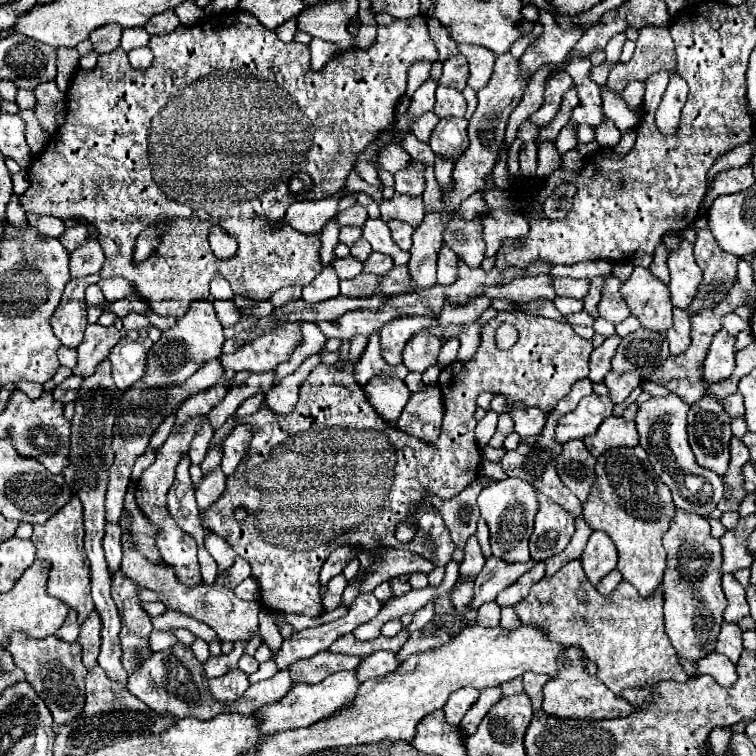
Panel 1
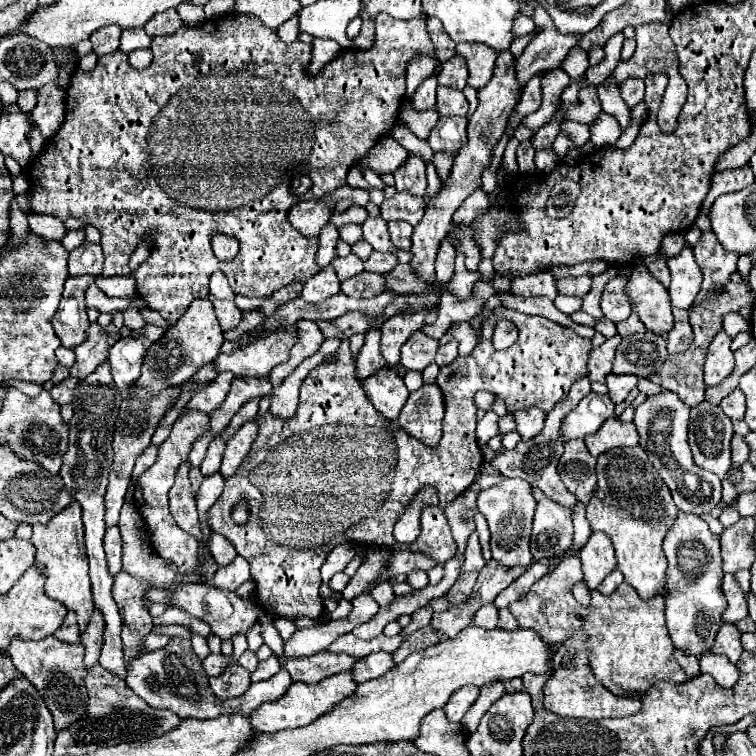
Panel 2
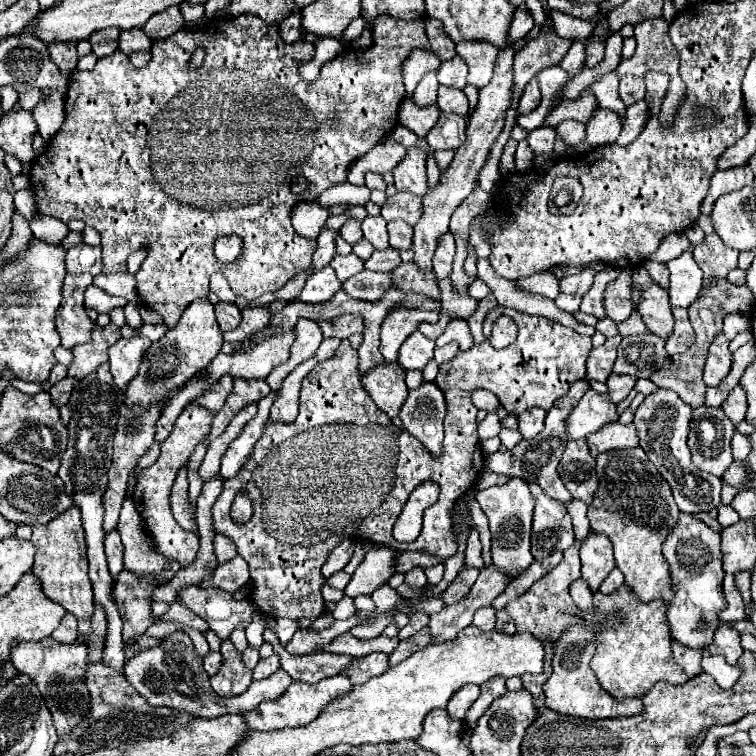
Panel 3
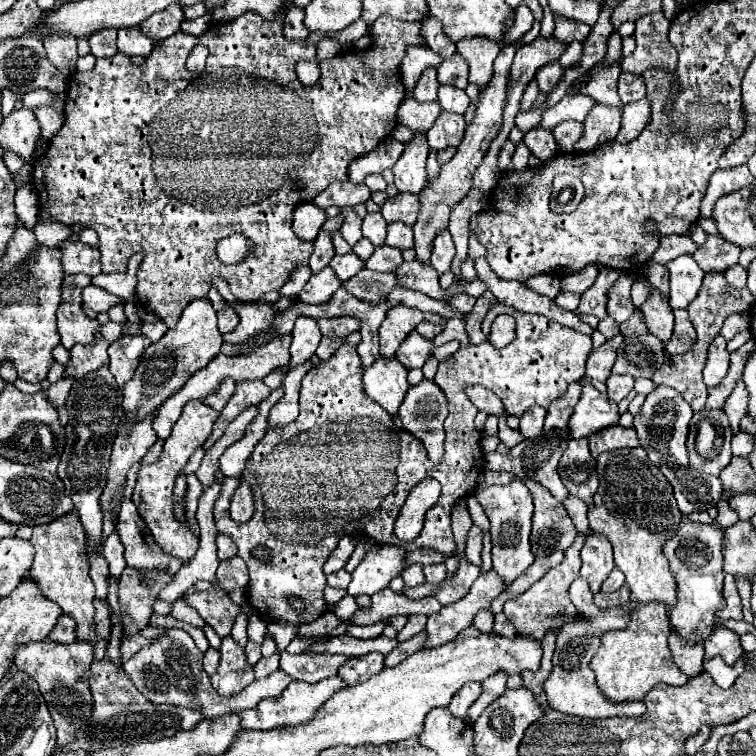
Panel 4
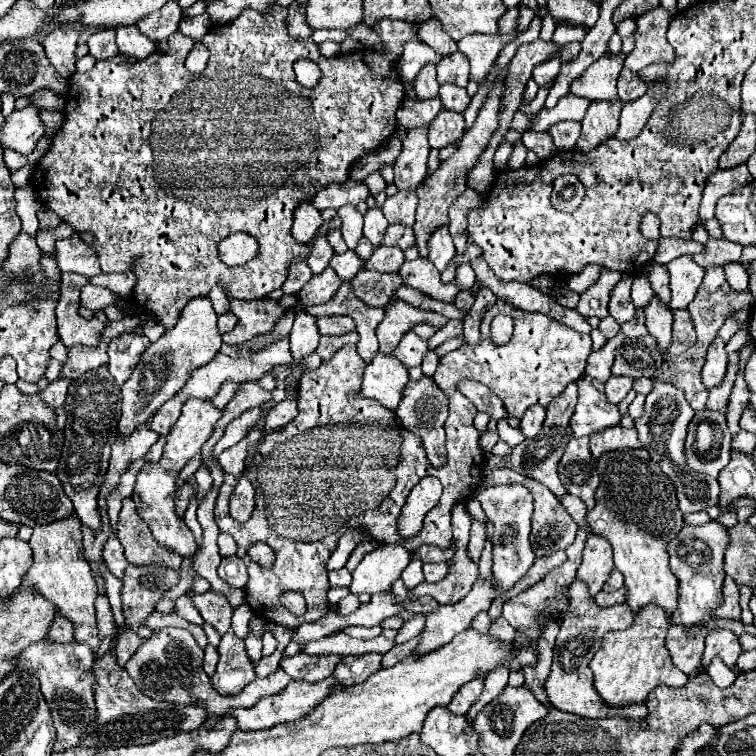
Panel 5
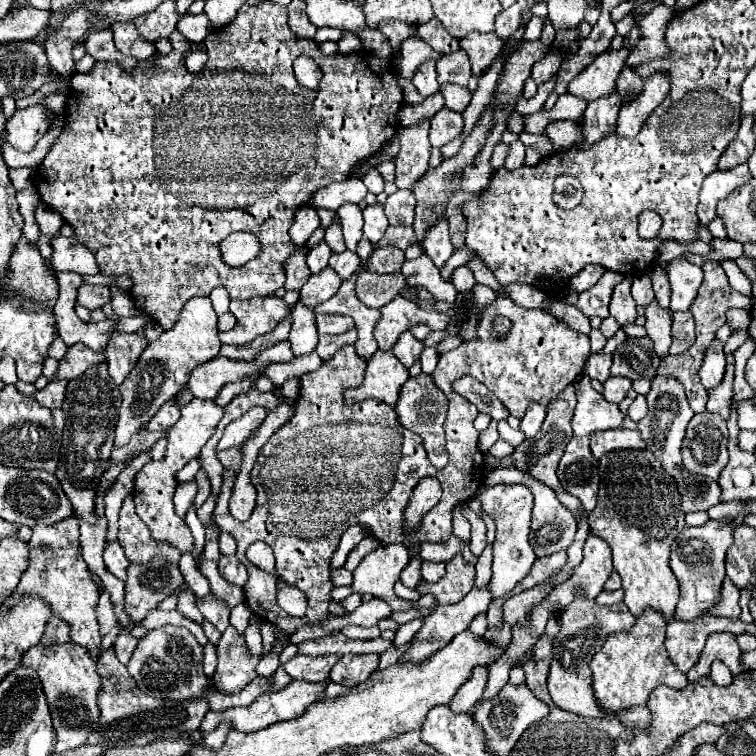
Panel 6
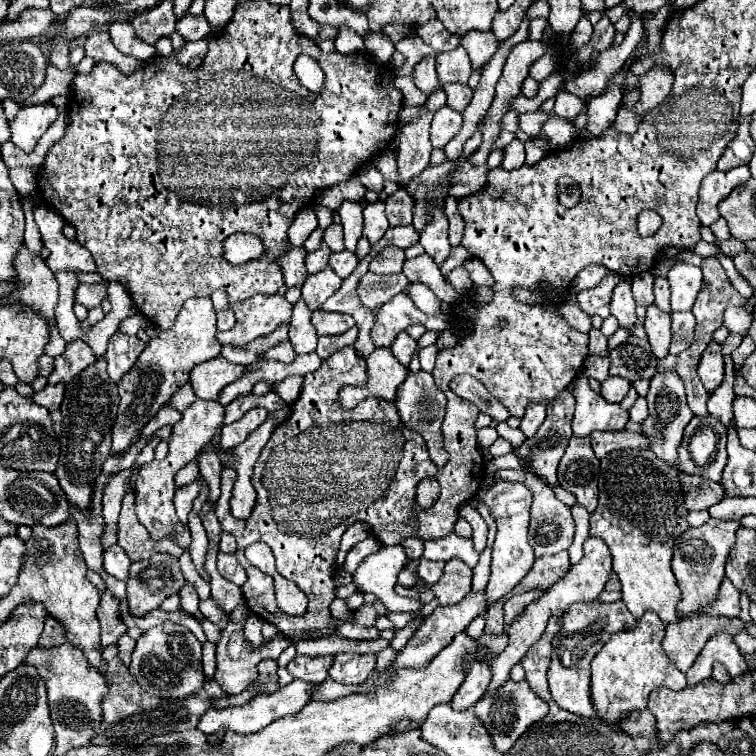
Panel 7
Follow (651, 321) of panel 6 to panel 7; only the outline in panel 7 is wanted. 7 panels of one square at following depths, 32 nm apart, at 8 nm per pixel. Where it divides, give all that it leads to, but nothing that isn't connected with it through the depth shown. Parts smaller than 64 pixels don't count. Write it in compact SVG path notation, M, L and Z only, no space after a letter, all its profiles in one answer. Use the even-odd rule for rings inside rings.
M654 304L646 308L644 328L648 334L648 342L652 346L652 354L660 360L668 354L670 346L670 314L664 314Z

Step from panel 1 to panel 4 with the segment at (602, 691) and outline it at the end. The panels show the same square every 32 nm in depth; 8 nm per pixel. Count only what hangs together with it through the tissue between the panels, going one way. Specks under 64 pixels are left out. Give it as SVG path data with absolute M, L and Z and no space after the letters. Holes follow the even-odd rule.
M578 578L572 586L570 586L570 600L576 608L578 618L568 620L556 638L556 650L554 650L554 668L550 678L544 682L544 692L548 698L548 704L564 714L574 714L574 716L582 716L582 718L608 718L608 716L630 716L630 718L638 718L646 712L646 706L642 702L628 702L628 704L610 704L610 700L606 700L602 696L602 692L596 686L594 680L594 672L590 670L590 660L596 654L598 646L600 646L600 638L604 632L608 630L622 630L630 624L630 616L628 616L628 608L626 606L614 606L608 610L598 608L592 602L592 592L590 588L584 584L582 578Z

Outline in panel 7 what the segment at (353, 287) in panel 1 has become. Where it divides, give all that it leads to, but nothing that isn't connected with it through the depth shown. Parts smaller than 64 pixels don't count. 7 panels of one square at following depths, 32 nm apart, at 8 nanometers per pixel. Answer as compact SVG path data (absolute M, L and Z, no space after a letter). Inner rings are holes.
M366 272L364 278L360 278L358 286L358 298L366 308L380 308L384 302L388 302L392 296L400 294L408 286L408 278L400 274L392 276L378 276L372 272Z

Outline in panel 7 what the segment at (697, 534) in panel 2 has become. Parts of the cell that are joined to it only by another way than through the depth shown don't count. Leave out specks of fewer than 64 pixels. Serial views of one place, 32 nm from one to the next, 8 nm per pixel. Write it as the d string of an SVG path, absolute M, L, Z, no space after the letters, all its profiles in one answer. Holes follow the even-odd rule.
M710 518L700 528L688 528L674 546L674 558L672 558L672 572L678 580L678 586L682 590L682 602L678 604L678 612L682 616L696 614L702 606L710 604L718 596L718 586L724 580L724 564L728 560L728 552L732 550L732 544L736 542L736 530L740 528L738 522L728 520L716 520Z

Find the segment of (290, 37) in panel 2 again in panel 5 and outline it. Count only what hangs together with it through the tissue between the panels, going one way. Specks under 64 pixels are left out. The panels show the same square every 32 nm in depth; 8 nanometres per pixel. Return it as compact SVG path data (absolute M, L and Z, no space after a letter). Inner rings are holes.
M292 2L288 6L288 18L286 18L286 24L288 24L288 32L292 38L300 38L300 40L306 40L312 36L314 28L308 28L308 22L304 20L304 4L298 4L298 2Z

